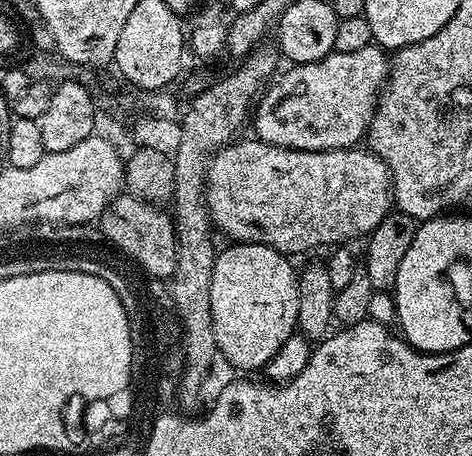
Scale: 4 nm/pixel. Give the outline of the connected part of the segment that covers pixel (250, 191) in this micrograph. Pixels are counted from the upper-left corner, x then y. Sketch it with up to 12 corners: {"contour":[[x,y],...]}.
{"contour":[[233,140],[204,197],[232,243],[340,247],[394,209],[367,147]]}

